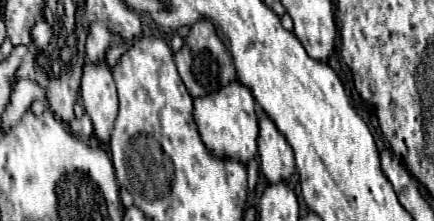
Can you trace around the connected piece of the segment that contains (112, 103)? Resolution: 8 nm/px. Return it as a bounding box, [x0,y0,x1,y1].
[80,61,118,143]

